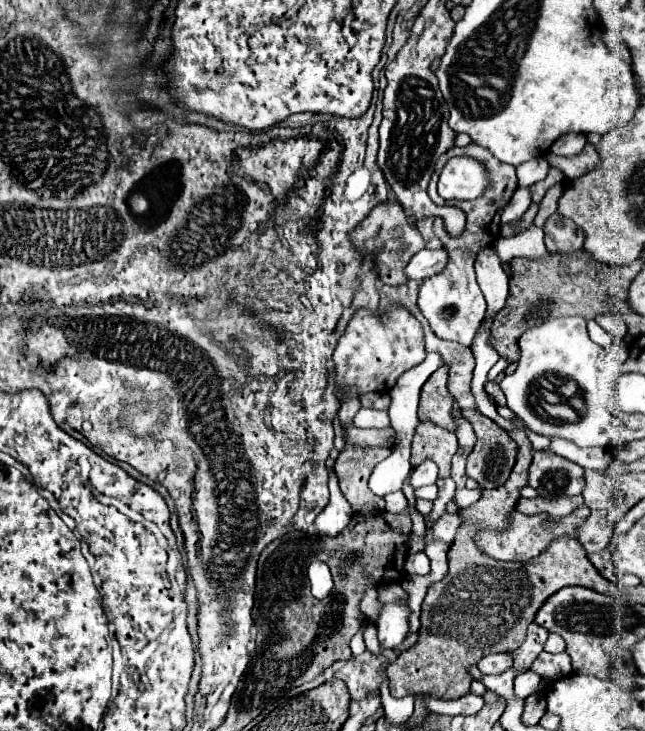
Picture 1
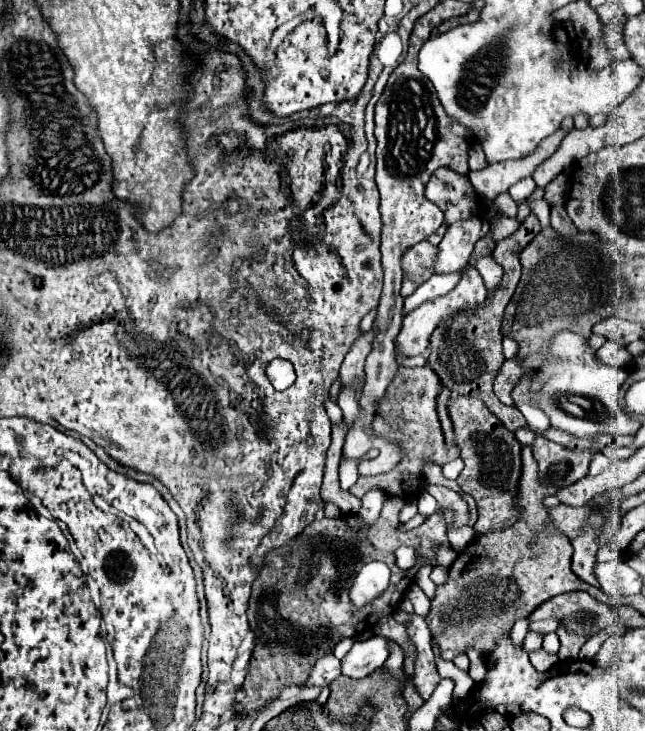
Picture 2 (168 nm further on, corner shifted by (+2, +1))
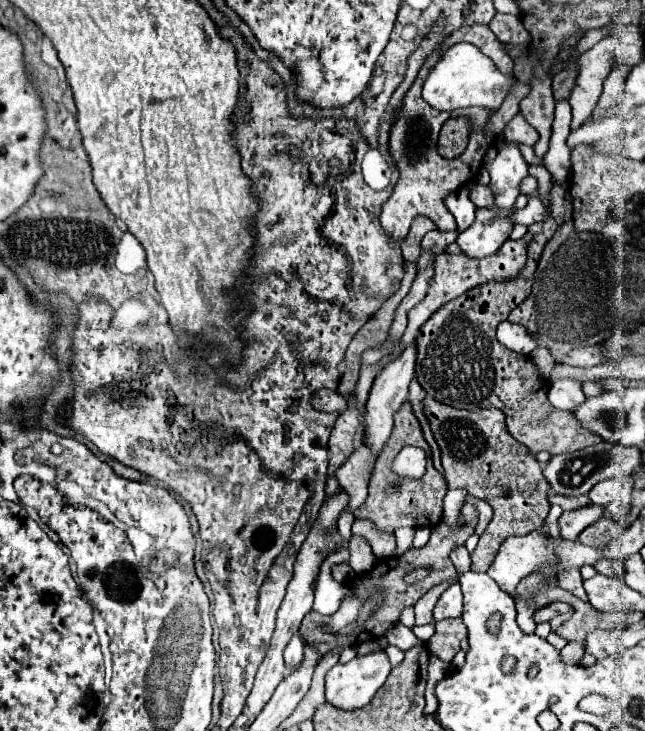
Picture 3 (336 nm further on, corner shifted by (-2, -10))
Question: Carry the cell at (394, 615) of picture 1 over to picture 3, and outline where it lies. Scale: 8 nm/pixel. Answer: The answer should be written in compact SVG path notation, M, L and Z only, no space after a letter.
M383 650L355 656L347 664L335 664L325 676L325 700L339 710L359 710L373 700L375 692L385 684L389 672L391 664Z

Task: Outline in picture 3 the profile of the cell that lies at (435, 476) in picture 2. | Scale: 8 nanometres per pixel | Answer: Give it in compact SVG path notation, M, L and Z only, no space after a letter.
M467 496L467 502L473 502L479 510L479 524L477 524L477 534L481 536L485 532L485 528L489 526L491 518L493 518L493 508L487 504L487 502L481 502L481 500L475 500L475 498L469 498Z

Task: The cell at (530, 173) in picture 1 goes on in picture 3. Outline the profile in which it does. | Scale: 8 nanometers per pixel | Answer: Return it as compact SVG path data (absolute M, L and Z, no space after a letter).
M520 194L513 208L477 208L475 212L475 222L459 234L459 248L463 250L463 254L471 256L471 258L483 258L483 256L491 256L495 254L503 242L509 240L509 234L515 226L515 222L509 218L515 210L525 208L527 206L526 195Z

